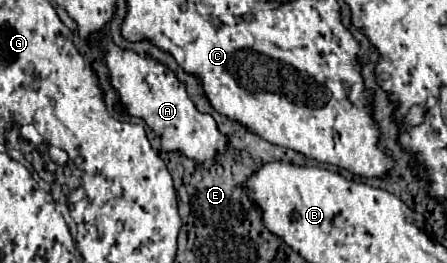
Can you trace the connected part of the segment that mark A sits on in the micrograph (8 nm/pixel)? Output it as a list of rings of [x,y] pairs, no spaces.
[[[106,39],[104,43],[104,61],[110,67],[110,81],[118,89],[126,111],[134,117],[144,119],[160,135],[164,151],[182,151],[186,157],[210,165],[212,155],[224,151],[226,147],[226,137],[222,137],[222,133],[218,131],[216,121],[210,115],[196,111],[182,83],[174,77],[170,69],[156,61],[144,59],[134,51],[122,51],[110,39]]]

